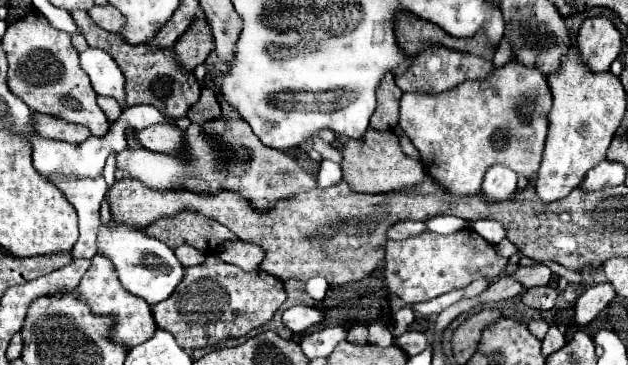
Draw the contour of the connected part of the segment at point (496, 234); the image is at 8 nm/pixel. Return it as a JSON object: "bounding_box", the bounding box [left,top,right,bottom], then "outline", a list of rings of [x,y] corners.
{"bounding_box":[469,219,505,243],"outline":[[[479,219],[479,221],[469,221],[469,227],[479,233],[483,239],[487,239],[489,243],[499,243],[503,241],[505,235],[505,227],[499,221],[487,221],[487,219]]]}

